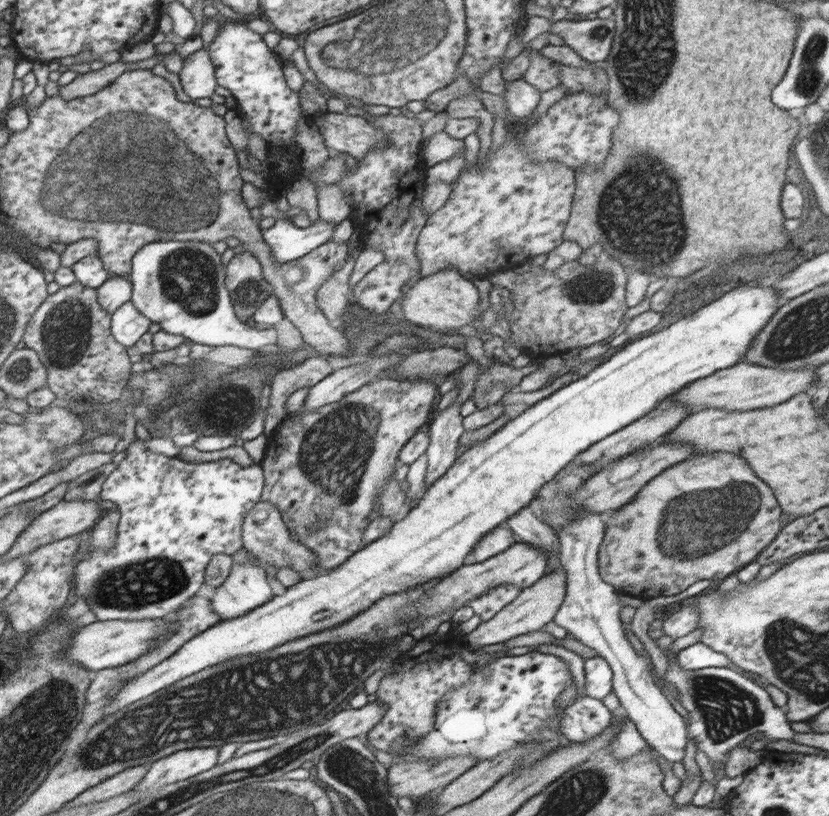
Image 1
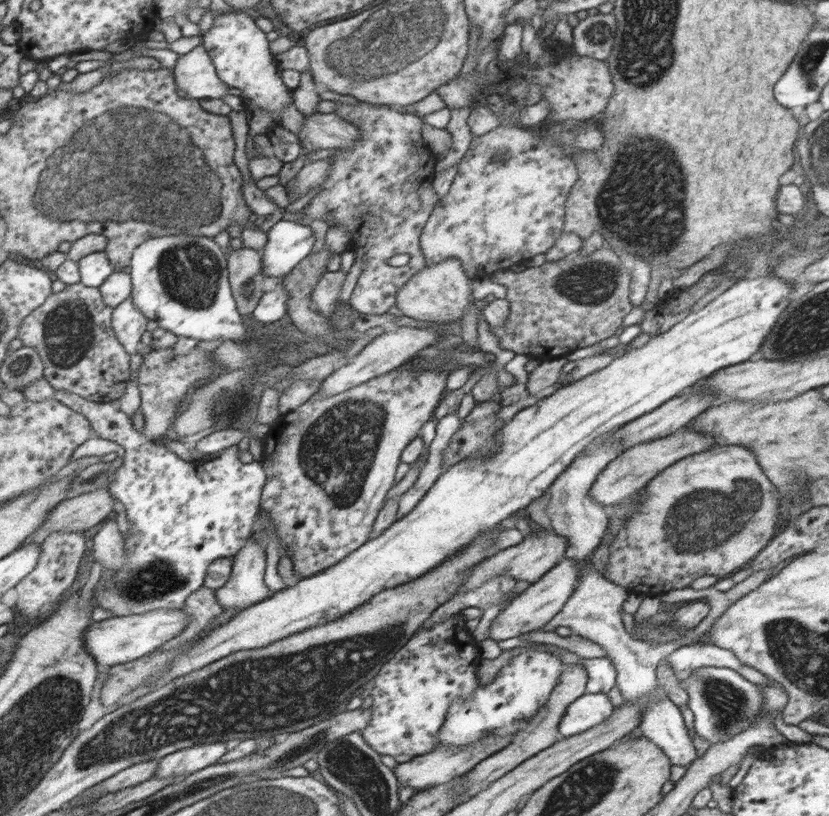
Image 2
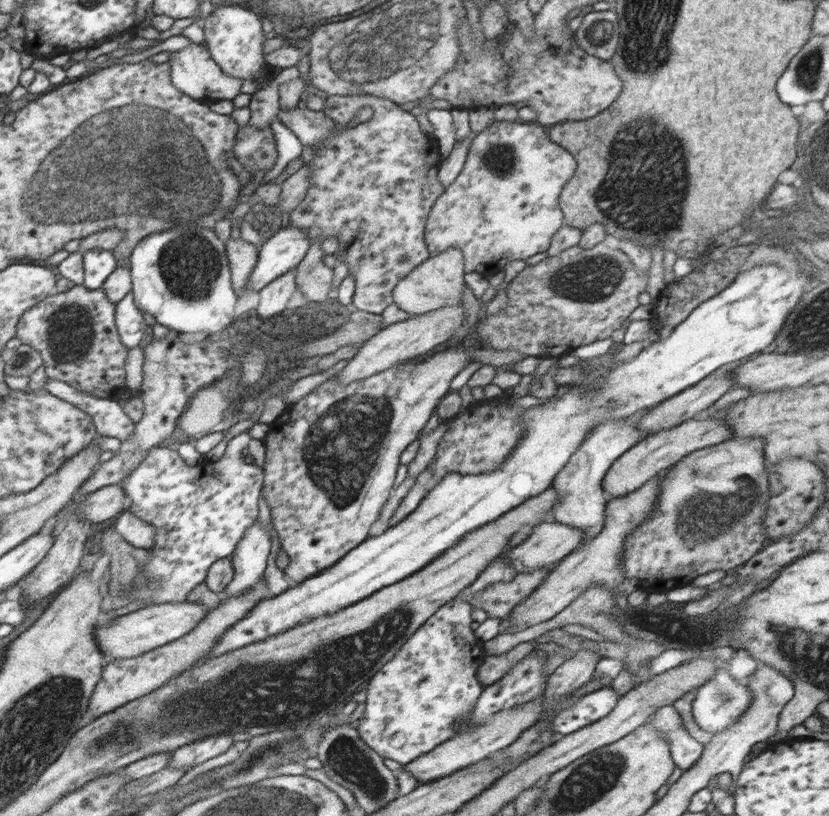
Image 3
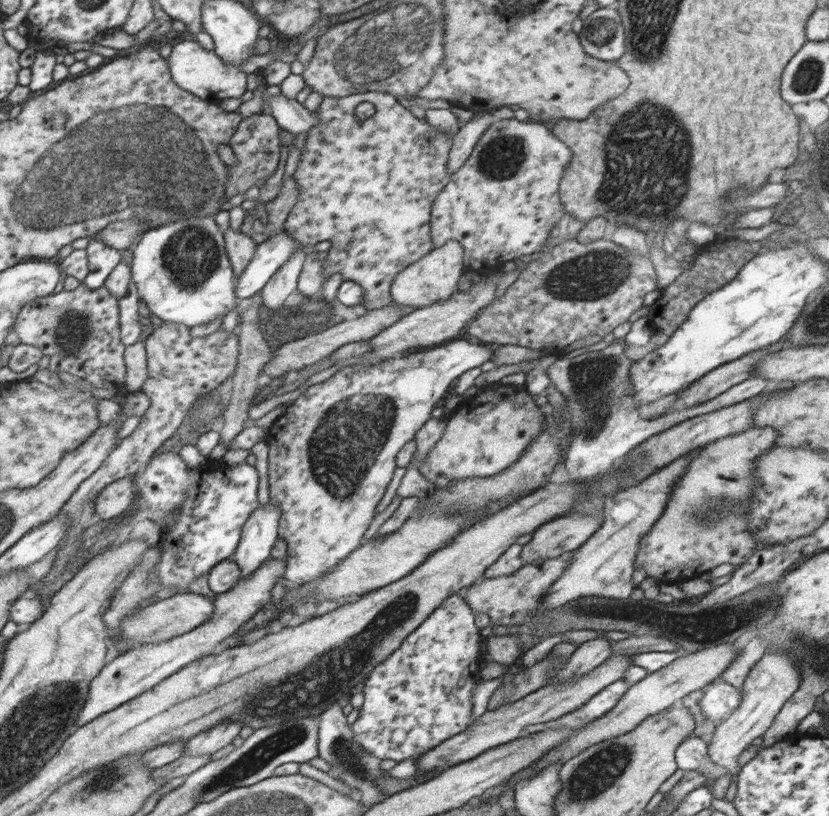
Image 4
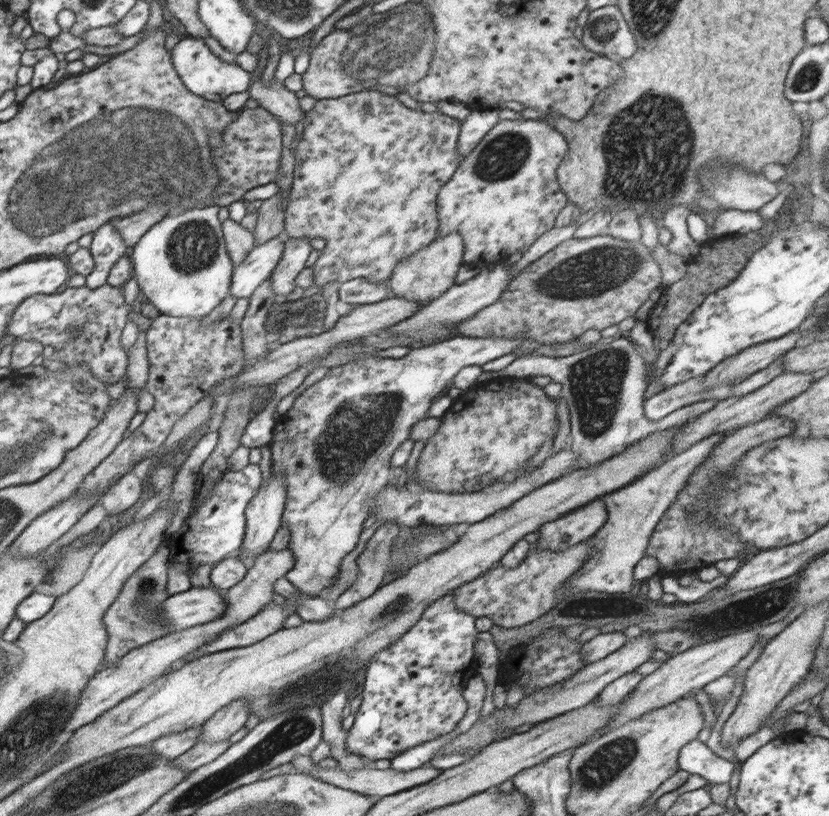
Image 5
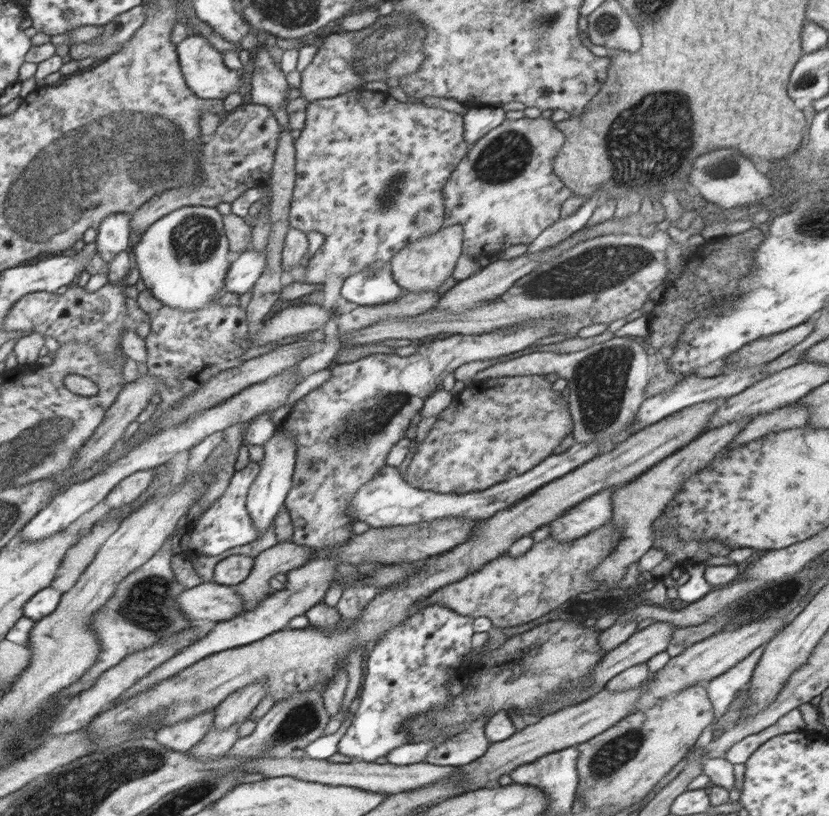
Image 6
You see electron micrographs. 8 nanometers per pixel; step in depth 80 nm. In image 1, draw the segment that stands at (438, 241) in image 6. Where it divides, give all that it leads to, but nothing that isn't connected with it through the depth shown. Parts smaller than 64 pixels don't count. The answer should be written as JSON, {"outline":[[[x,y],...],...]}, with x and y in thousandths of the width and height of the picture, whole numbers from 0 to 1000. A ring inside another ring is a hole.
{"outline":[[[539,328],[519,338],[509,338],[507,344],[499,347],[487,362],[483,386],[503,400],[522,402],[531,408],[548,408],[542,404],[569,398],[578,388],[580,382],[577,373],[579,362],[572,347],[560,341],[549,328]]]}

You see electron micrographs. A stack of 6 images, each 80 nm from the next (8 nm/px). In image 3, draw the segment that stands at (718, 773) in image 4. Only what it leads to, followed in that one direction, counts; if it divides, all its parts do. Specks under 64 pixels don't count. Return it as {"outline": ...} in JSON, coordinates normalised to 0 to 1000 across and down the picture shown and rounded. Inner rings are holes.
{"outline":[[[811,864],[800,865],[785,875],[784,884],[795,897],[800,897],[813,936],[824,945],[835,941],[849,915],[824,891],[818,871]]]}

